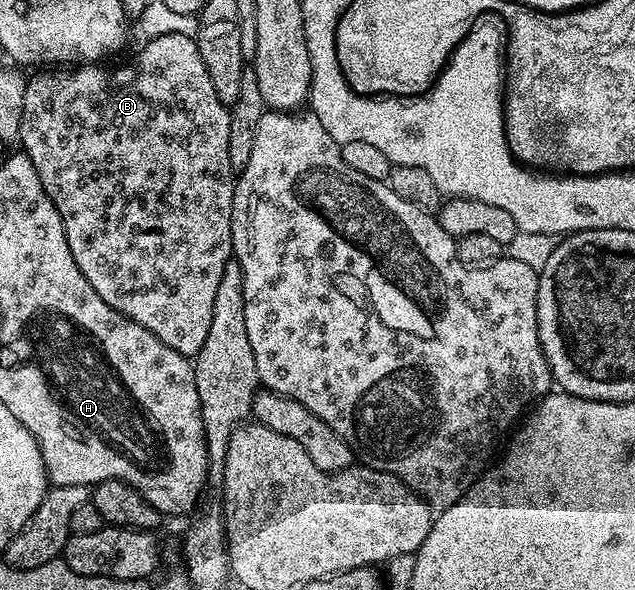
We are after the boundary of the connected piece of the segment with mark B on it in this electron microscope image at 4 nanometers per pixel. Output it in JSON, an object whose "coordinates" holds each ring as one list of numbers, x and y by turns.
{"coordinates":[[175,34,174,36,149,38,143,44,145,46,129,62,124,62,121,66,114,67,113,70,104,66,108,64,80,64,75,68,57,69,60,70,57,74,33,73,36,75,31,75,26,84,26,101,22,104,22,124,20,125,18,142,19,145,24,145,21,146,22,152,30,160,30,164,34,164,34,168,38,172,38,180,42,180,42,188,46,188,46,196,50,196,54,208,58,208,58,212,62,216,62,228,66,232,66,244,70,244,74,264,78,264,82,276,86,276,86,280,90,280,90,288,94,288,94,292,98,292,98,296,102,296,102,300,106,300,106,304,110,304,110,308,114,308,122,316,142,324,142,328,154,332,154,336,158,336,158,340,162,340,162,344,166,344,184,358,192,360,195,359,197,352,202,348,202,343,206,340,206,332,210,332,210,320,214,316,214,300,218,293,218,284,222,281,222,272,226,268,226,264,233,261,234,258,232,253,232,209,234,208,237,175,230,164,230,120,232,116,229,107,224,106,222,100,218,100,218,92,214,92,210,72,206,72,206,64,202,64,202,52,198,52,198,44,195,38]]}

